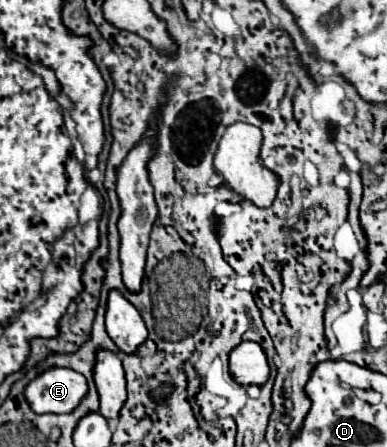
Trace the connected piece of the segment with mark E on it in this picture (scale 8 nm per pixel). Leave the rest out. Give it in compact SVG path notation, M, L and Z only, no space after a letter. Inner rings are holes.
M52 367L38 375L24 391L36 413L72 413L88 393L88 381L72 369Z

